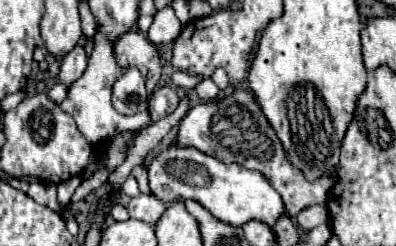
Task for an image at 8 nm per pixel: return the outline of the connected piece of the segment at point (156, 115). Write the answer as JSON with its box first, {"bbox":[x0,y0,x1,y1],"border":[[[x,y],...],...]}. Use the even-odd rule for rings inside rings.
{"bbox":[148,85,180,121],"border":[[[162,85],[158,89],[154,89],[154,93],[148,99],[148,113],[152,121],[162,119],[164,115],[168,115],[178,107],[180,95],[176,93],[174,87],[170,85]]]}

